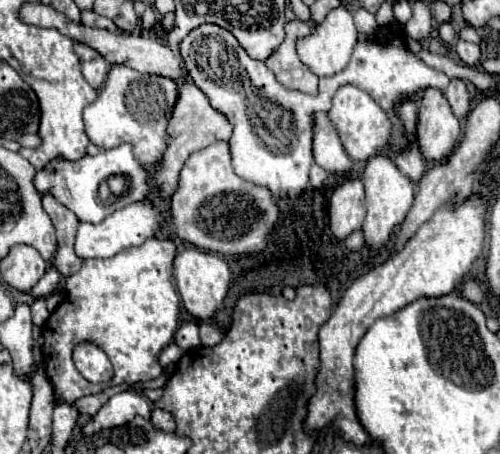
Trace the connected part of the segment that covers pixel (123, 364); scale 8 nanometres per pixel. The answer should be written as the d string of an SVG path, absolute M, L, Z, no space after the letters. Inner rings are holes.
M149 238L145 244L135 248L125 248L119 254L111 258L87 258L79 272L69 276L65 280L67 296L65 300L55 308L55 312L49 316L49 320L43 324L43 360L47 364L47 376L55 390L55 402L57 404L73 404L73 400L95 394L107 384L89 384L73 364L73 346L79 342L95 342L105 350L109 360L113 362L115 376L109 384L135 384L135 382L147 382L153 378L159 378L163 368L159 366L159 352L173 340L173 334L177 330L179 320L179 294L173 286L173 260L177 254L177 244L173 240L159 240Z

